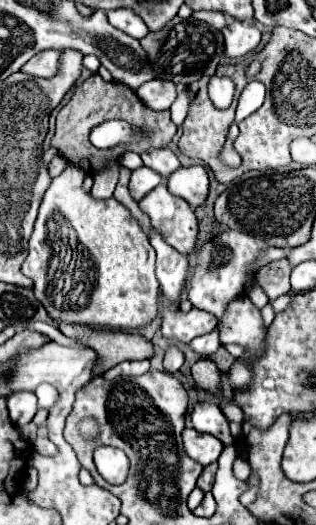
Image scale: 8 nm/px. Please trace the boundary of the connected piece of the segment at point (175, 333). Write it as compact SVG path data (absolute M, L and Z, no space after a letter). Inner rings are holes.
M164 297L158 299L158 307L162 313L162 333L172 341L190 343L190 339L210 333L218 323L214 315L196 307L188 313L174 313Z

